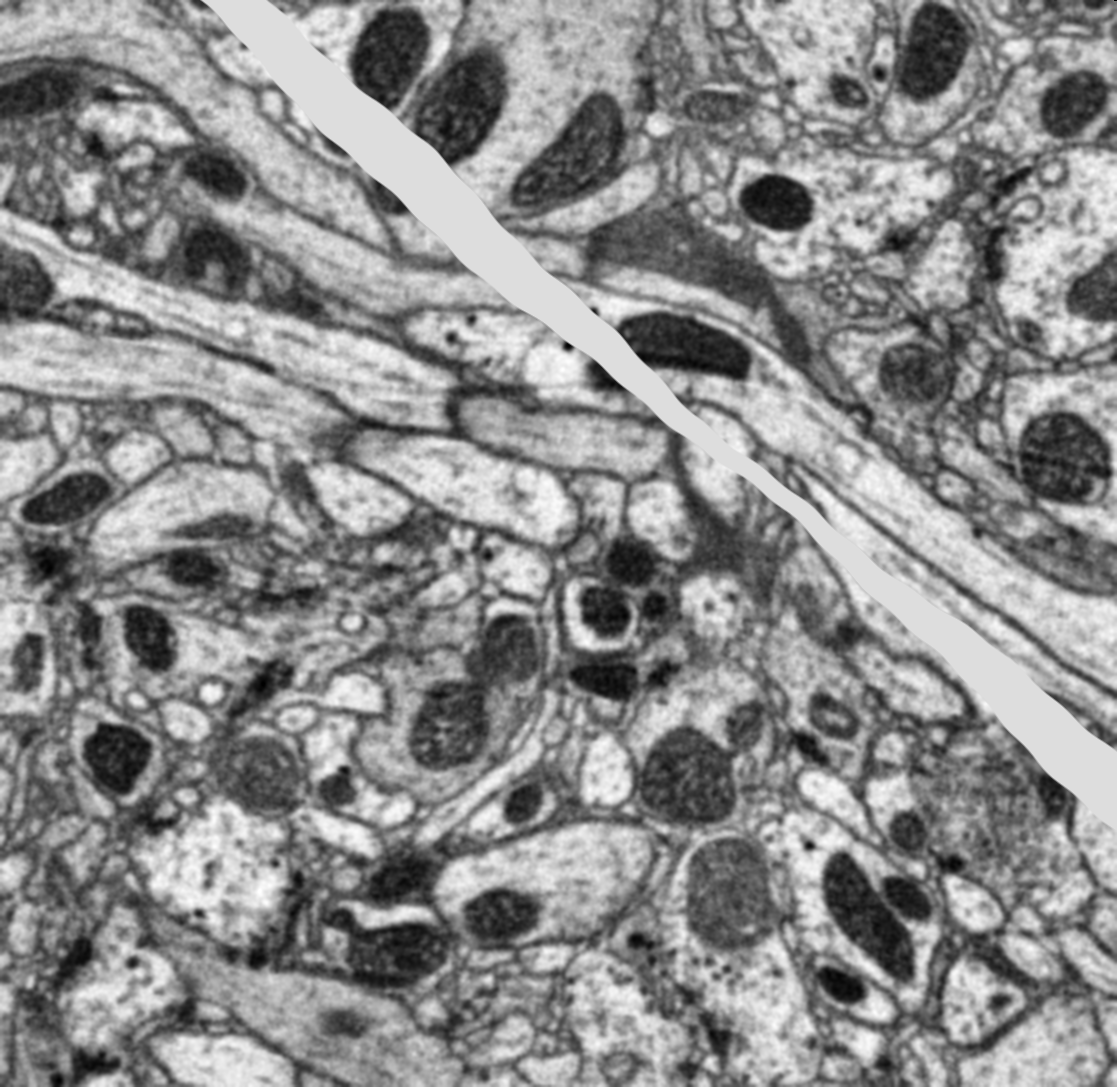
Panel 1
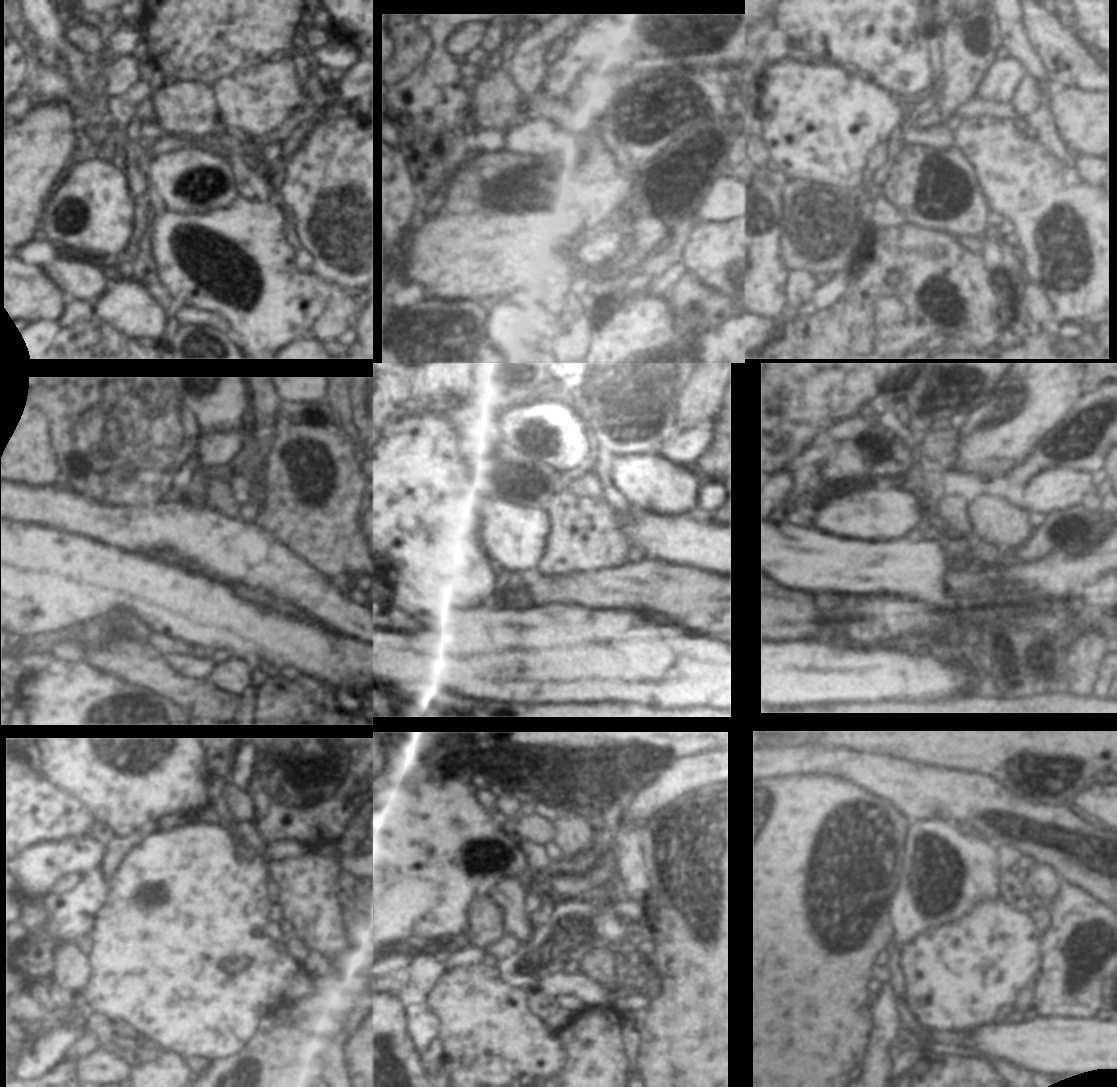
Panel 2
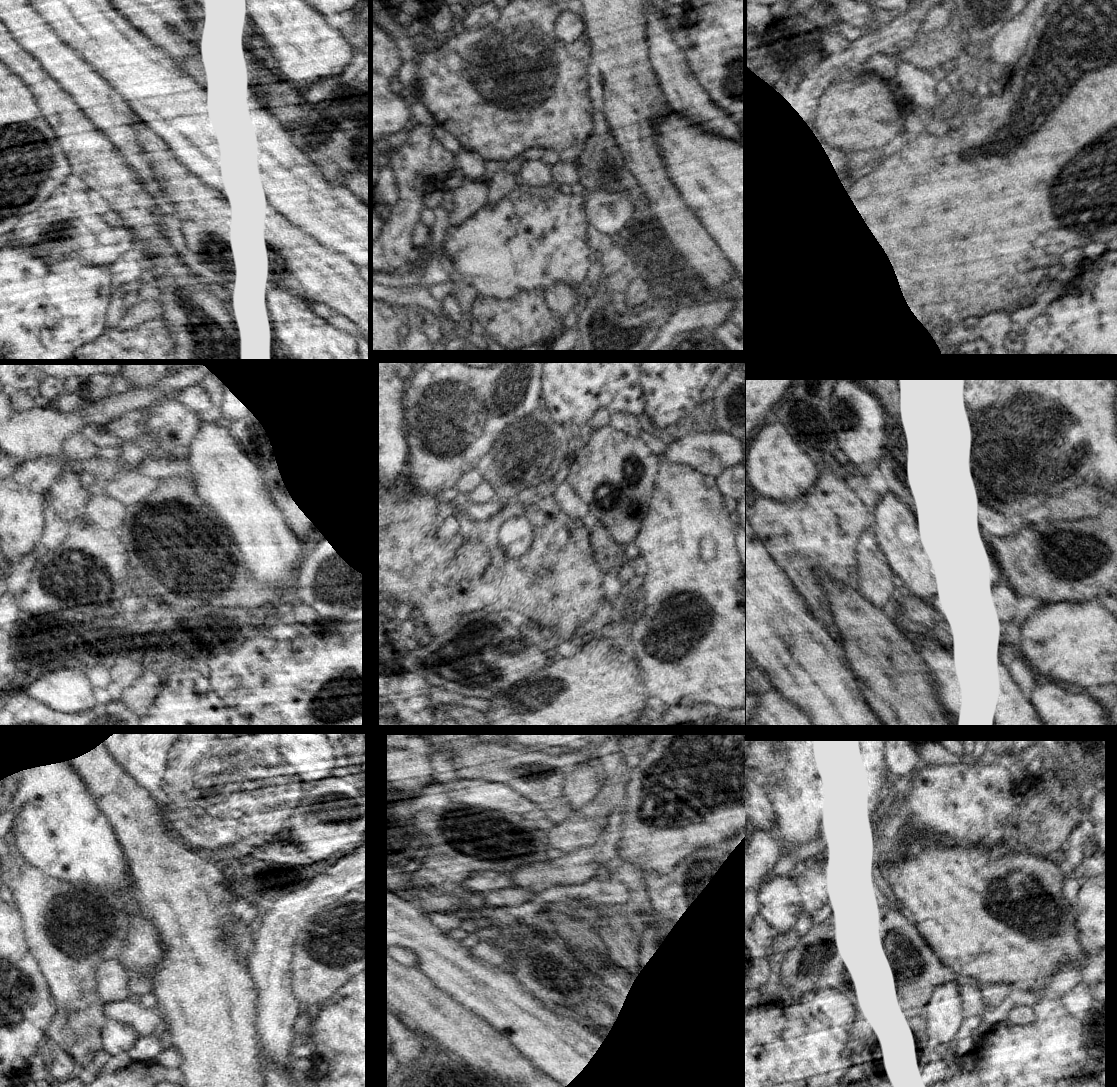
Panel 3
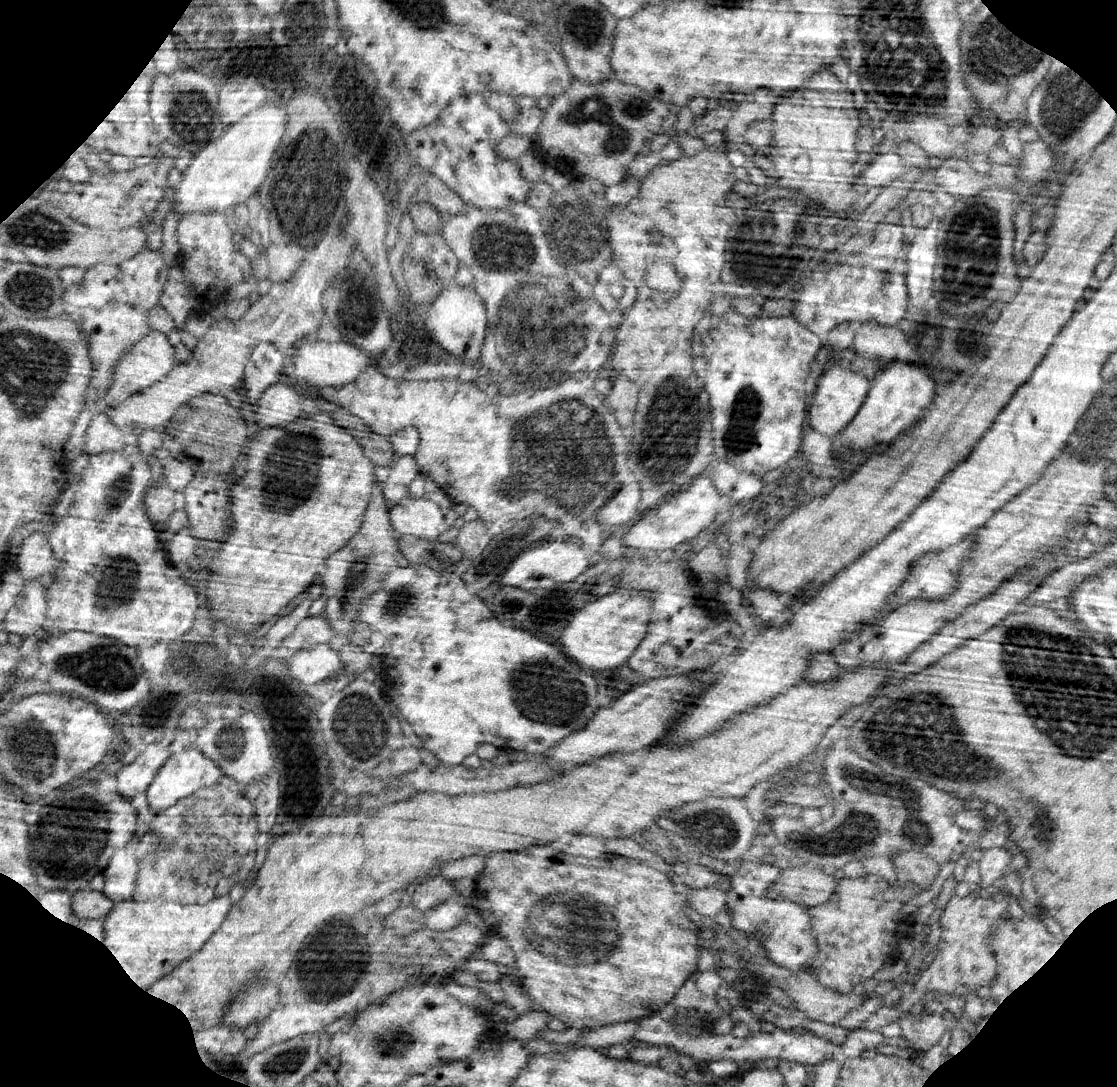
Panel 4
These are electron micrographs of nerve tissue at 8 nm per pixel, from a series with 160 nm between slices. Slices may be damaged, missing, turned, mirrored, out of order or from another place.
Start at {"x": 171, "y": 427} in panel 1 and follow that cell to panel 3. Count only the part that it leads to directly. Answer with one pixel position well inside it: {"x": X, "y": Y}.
{"x": 405, "y": 769}

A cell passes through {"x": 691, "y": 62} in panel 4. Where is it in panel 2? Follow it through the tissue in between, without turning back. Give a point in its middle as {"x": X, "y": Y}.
{"x": 1087, "y": 252}

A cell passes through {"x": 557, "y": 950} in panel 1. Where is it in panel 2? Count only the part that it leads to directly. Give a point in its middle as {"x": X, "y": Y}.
{"x": 537, "y": 135}

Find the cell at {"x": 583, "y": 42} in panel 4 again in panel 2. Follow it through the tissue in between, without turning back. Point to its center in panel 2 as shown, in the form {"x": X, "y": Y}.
{"x": 1004, "y": 76}

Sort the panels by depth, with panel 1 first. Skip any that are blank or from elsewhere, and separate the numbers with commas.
1, 2, 3, 4

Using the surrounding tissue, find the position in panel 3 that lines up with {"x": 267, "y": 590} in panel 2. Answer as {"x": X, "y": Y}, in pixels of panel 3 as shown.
{"x": 218, "y": 986}

